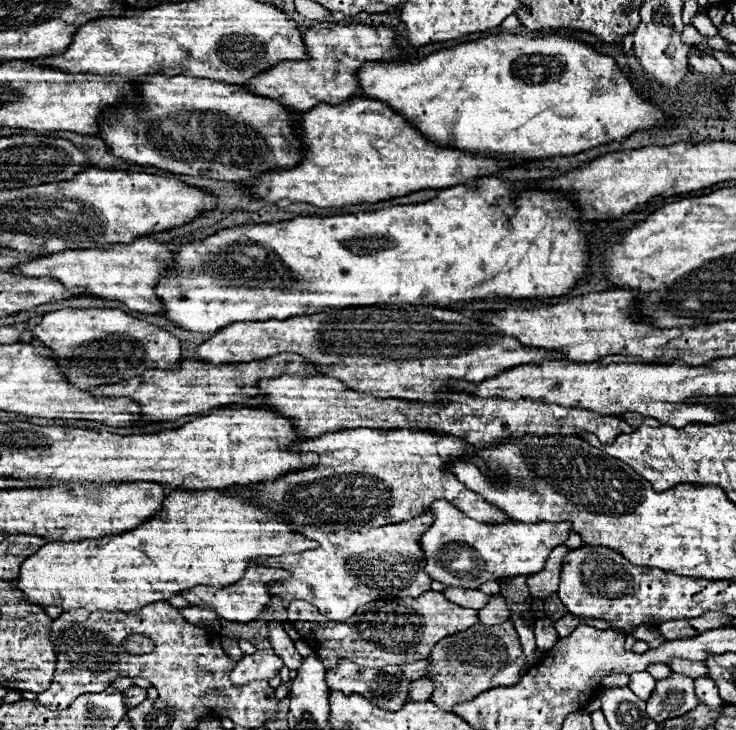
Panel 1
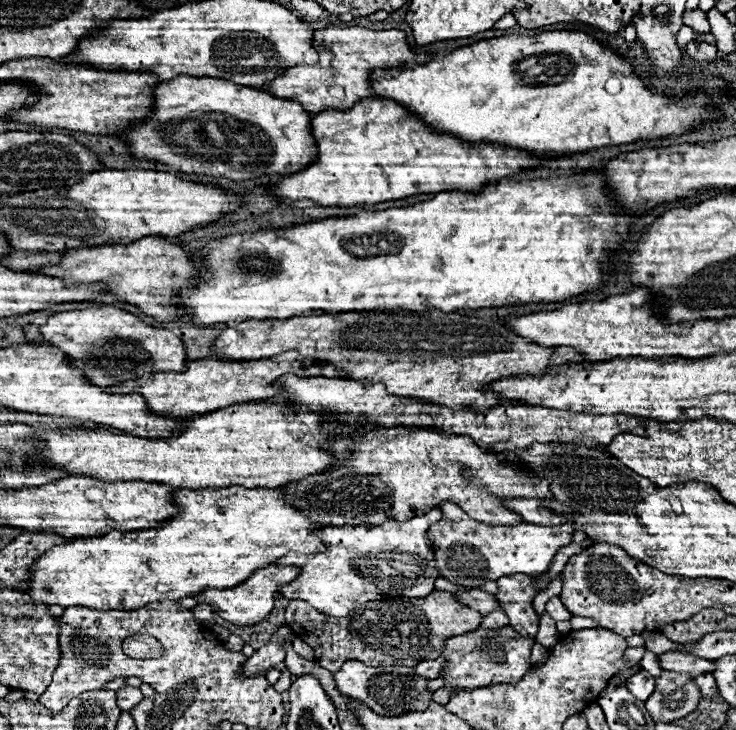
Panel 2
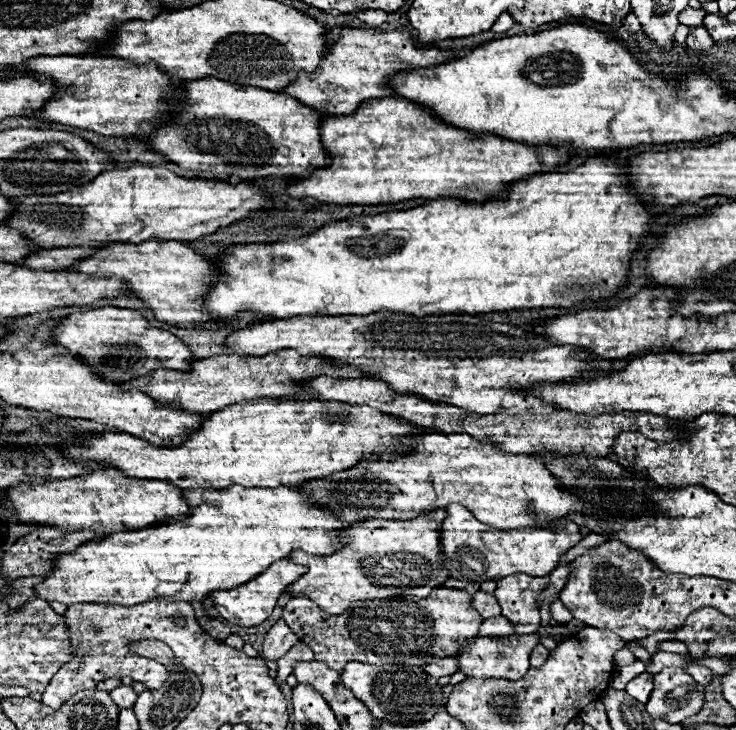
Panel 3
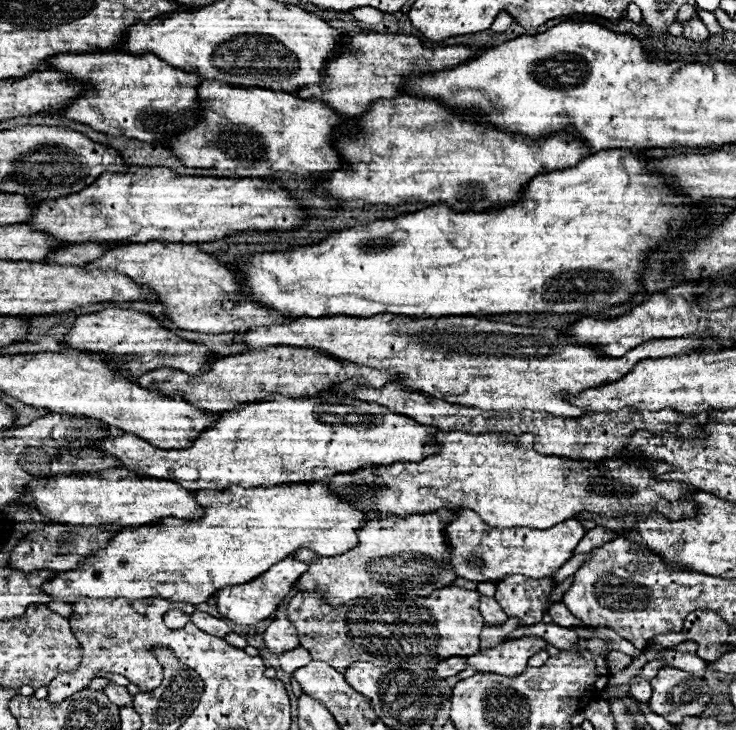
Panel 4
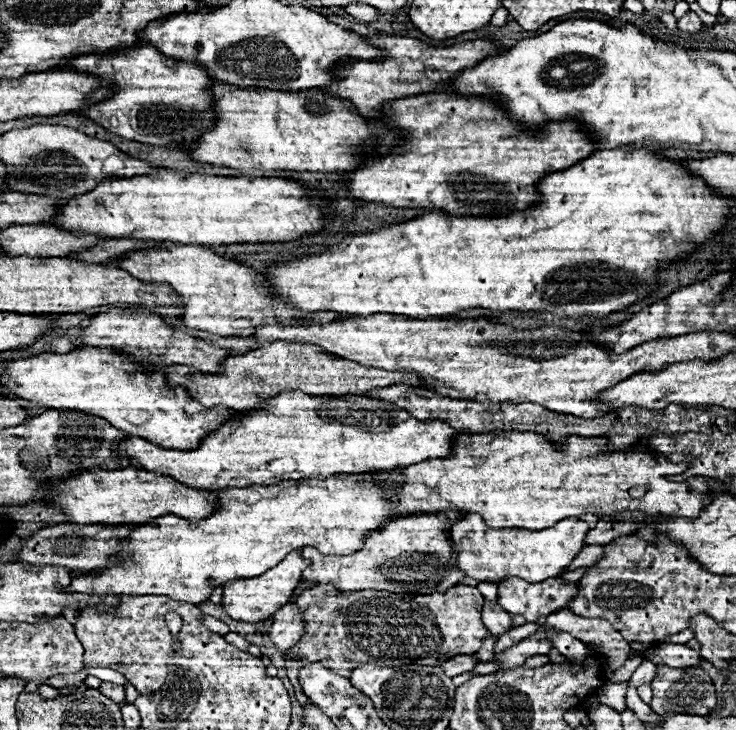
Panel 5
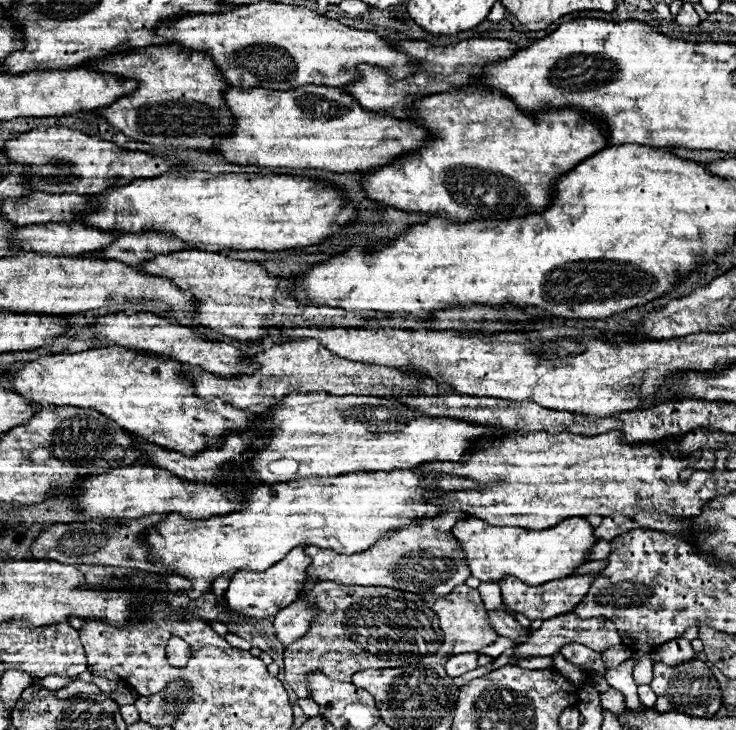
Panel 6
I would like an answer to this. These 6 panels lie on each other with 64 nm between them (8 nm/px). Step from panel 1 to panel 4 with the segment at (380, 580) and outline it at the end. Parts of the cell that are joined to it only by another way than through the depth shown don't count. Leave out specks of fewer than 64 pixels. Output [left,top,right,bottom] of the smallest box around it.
[294,510,458,606]

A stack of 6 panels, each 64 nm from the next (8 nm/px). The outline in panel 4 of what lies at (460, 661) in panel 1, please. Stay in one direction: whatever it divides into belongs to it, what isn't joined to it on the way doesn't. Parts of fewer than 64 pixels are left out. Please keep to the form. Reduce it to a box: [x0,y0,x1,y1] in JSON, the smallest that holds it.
[468,638,546,676]

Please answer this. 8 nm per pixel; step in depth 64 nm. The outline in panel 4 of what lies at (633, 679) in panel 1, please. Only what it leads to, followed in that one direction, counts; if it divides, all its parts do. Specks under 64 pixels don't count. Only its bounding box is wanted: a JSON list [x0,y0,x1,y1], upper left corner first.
[630,682,652,704]

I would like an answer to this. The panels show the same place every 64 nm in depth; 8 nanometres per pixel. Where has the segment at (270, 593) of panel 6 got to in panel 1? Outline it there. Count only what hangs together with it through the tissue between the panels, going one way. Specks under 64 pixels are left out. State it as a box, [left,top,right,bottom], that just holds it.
[182,566,290,622]

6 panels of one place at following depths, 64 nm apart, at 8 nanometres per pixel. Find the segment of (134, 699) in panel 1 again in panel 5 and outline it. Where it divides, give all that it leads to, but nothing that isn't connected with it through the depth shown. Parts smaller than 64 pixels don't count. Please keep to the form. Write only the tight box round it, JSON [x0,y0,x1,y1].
[98,682,124,704]

